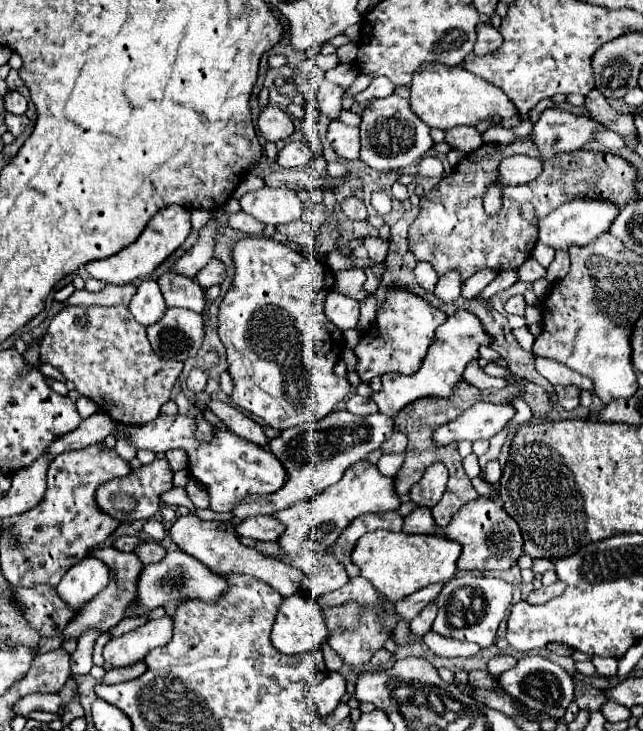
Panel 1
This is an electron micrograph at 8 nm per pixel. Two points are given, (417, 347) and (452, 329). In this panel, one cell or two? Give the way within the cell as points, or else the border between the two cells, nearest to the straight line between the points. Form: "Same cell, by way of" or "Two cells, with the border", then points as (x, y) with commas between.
Two cells, with the border (382, 377), (390, 373), (398, 375), (416, 374), (425, 356), (427, 356), (429, 346), (434, 342), (435, 332), (441, 324), (447, 321), (448, 317)

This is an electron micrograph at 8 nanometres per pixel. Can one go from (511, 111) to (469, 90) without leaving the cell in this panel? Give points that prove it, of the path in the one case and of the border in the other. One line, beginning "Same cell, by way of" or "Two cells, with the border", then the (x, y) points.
Same cell, by way of (491, 97)

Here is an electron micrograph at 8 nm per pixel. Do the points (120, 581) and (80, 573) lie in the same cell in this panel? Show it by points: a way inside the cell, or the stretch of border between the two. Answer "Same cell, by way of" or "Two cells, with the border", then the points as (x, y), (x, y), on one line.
Two cells, with the border (80, 609), (87, 602), (94, 600), (110, 582), (109, 567), (93, 555)

